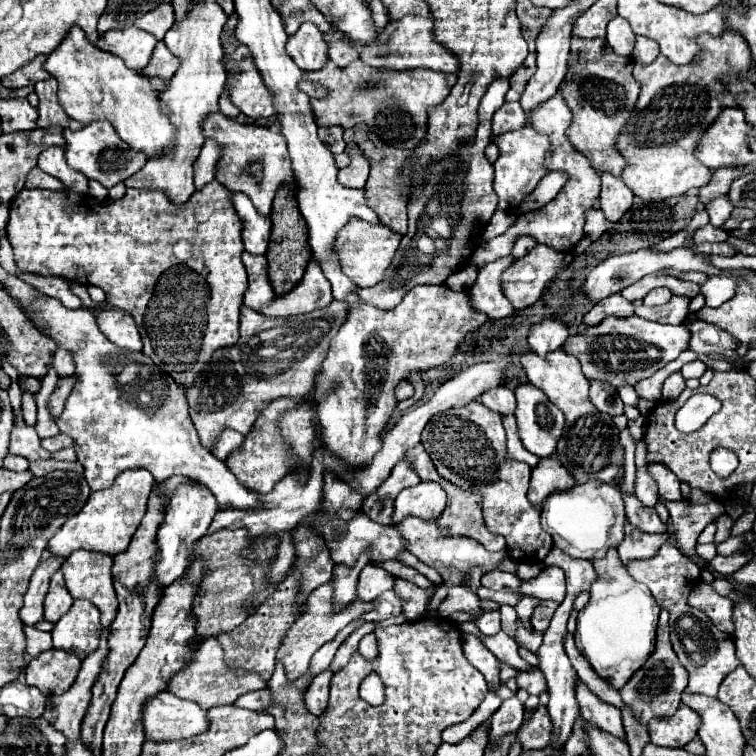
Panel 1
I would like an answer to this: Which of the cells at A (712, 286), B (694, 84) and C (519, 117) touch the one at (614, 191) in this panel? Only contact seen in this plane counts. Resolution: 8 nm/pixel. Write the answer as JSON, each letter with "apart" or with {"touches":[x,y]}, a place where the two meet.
{"A":"apart","B":{"touches":[627,186]},"C":"apart"}

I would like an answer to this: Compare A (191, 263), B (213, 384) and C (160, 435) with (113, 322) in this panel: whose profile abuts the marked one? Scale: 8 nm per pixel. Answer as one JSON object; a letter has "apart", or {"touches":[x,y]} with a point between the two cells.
{"A":{"touches":[134,322]},"B":"apart","C":{"touches":[110,339]}}

